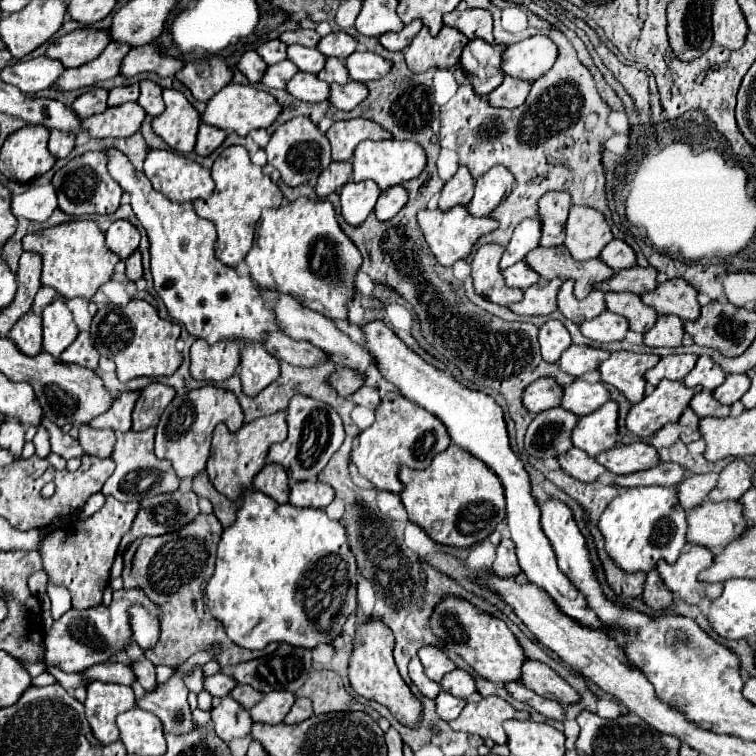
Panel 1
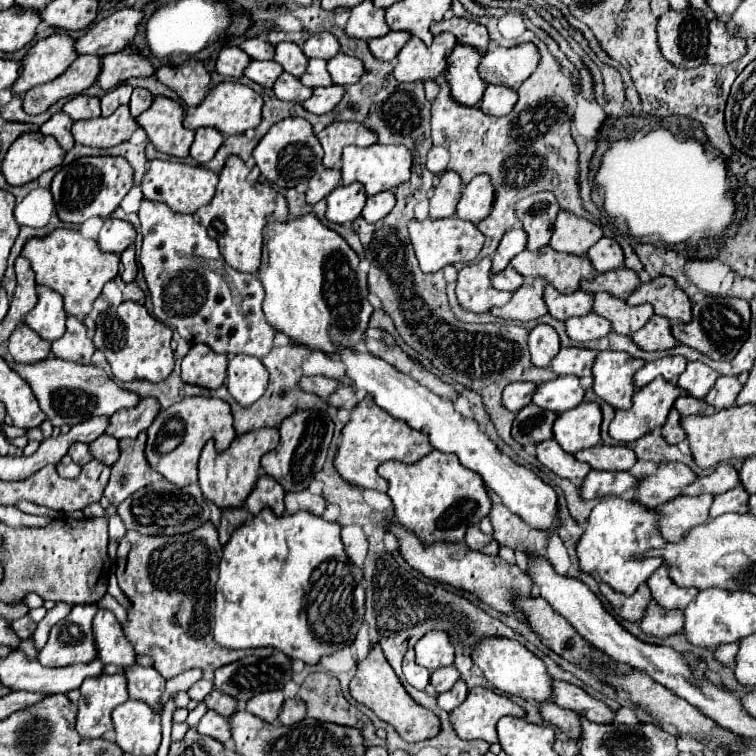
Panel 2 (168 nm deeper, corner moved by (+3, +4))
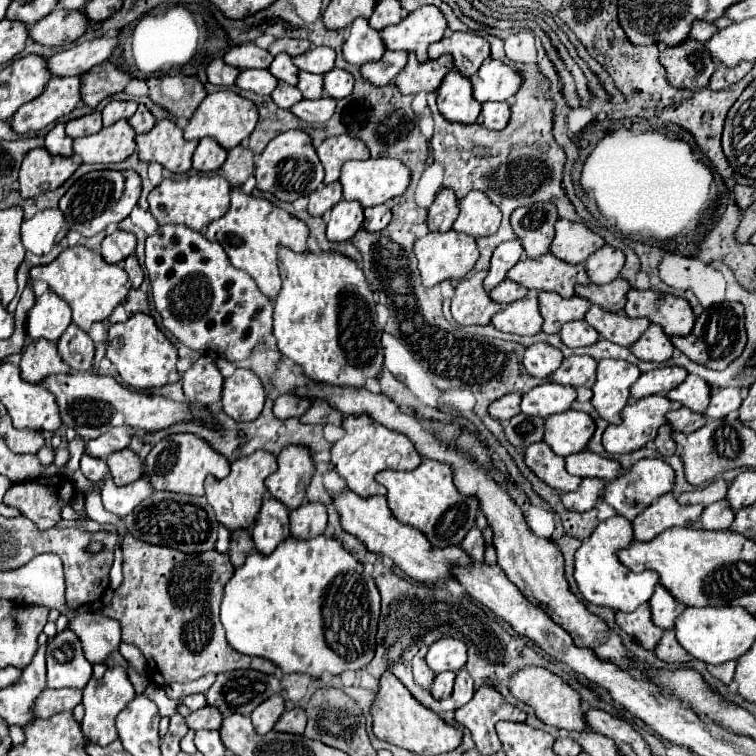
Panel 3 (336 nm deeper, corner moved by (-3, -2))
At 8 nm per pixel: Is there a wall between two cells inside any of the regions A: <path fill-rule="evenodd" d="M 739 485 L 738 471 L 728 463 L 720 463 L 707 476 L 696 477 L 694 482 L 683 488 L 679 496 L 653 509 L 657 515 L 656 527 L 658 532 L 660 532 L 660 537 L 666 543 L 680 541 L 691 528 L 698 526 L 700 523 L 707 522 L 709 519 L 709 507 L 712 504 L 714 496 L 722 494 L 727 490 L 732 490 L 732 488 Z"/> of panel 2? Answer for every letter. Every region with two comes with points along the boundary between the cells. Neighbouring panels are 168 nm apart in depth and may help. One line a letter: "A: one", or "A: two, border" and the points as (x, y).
A: two, border (681, 493), (697, 495), (706, 492), (713, 496)

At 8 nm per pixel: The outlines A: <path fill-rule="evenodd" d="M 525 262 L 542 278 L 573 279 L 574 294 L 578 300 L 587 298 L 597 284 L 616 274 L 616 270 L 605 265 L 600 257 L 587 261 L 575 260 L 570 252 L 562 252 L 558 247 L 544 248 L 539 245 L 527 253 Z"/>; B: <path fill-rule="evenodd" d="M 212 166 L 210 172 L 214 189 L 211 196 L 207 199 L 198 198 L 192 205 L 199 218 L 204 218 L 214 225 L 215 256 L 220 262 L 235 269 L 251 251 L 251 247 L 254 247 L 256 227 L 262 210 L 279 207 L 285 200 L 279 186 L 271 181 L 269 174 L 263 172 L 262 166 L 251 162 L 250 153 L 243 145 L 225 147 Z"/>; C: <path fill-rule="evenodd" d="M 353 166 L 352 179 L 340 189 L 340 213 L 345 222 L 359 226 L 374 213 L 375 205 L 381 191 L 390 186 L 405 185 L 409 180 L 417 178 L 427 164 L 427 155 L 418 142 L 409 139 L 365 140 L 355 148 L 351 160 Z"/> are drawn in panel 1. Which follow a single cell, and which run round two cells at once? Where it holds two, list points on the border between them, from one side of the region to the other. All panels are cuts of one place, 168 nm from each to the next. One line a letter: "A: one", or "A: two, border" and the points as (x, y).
A: one
B: one
C: two, border (351, 180), (360, 181), (370, 178), (381, 190)

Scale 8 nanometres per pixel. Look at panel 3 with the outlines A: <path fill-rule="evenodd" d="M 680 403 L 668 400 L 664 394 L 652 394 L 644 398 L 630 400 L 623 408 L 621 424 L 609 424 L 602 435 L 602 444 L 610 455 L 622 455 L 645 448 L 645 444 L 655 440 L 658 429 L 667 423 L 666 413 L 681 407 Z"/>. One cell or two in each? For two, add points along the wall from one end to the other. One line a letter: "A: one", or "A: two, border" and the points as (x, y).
A: one

